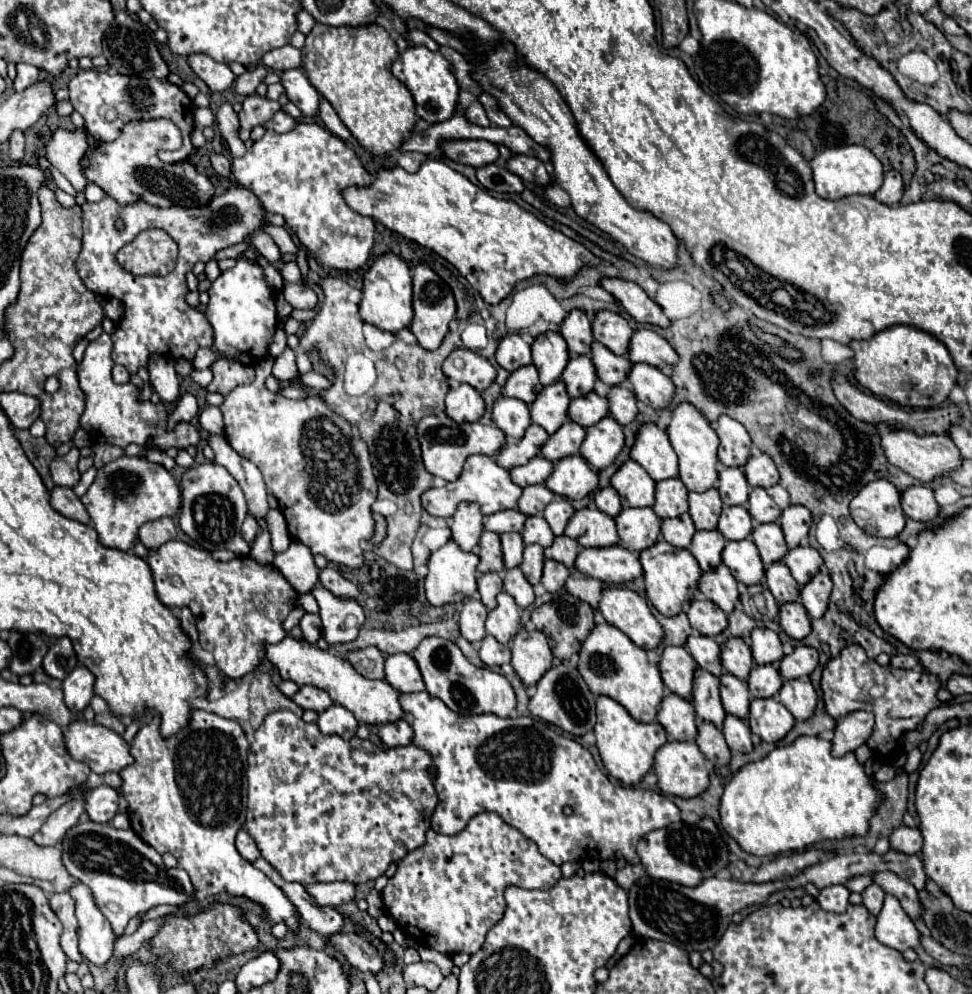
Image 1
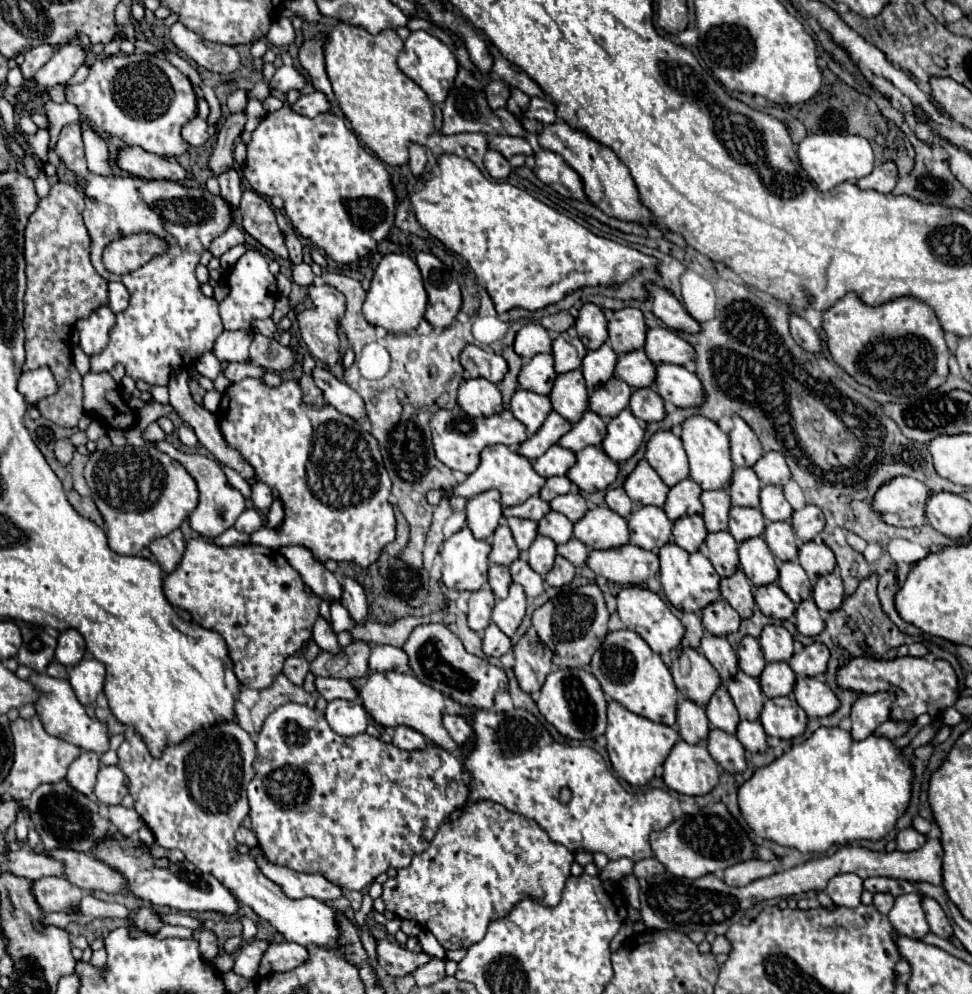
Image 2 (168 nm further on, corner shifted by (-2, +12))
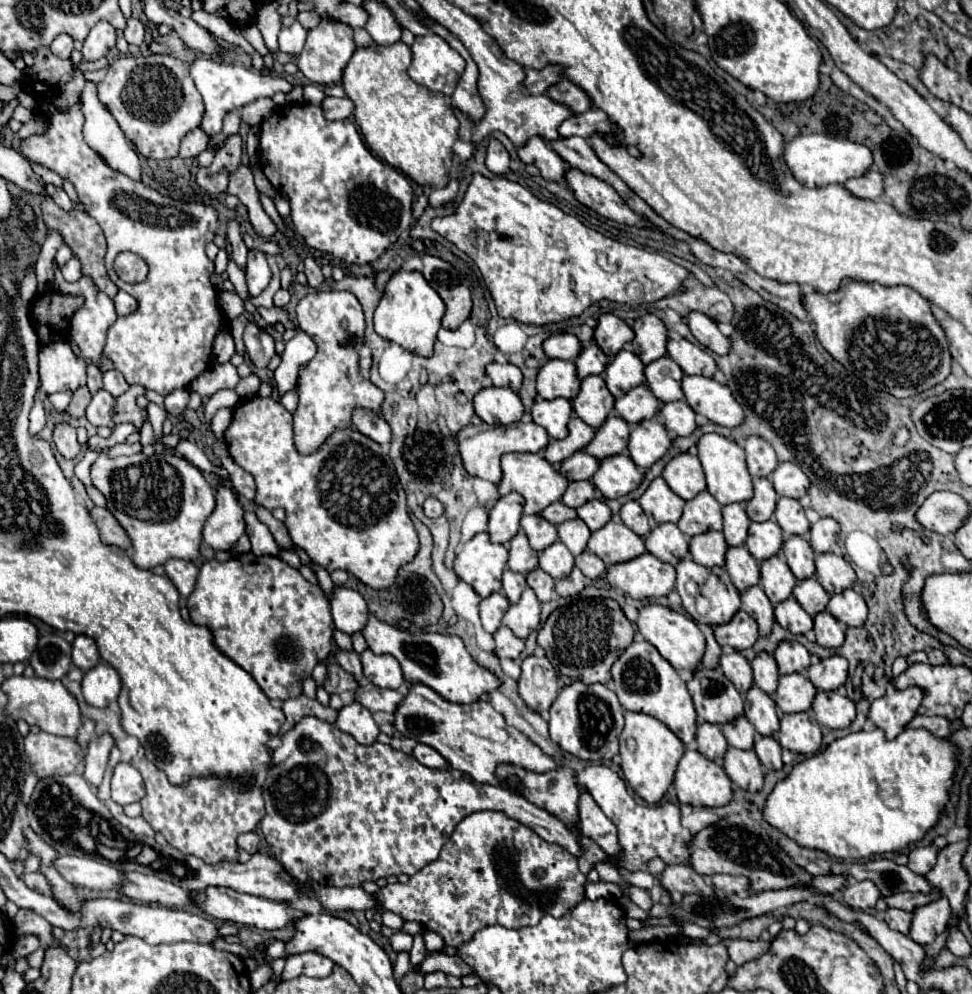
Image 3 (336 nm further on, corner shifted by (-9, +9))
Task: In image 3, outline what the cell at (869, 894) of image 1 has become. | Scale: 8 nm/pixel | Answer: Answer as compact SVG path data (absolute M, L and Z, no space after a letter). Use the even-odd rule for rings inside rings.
M889 907L885 911L885 923L895 929L895 931L901 931L901 933L907 933L909 931L909 923L911 923L911 913L909 911L903 911L903 909L895 909L895 907Z

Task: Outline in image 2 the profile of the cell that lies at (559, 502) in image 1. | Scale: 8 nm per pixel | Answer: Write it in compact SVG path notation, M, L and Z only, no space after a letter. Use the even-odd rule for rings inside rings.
M572 484L572 490L568 494L554 498L550 502L550 506L552 506L552 510L564 514L570 522L578 522L588 512L588 504L575 484Z

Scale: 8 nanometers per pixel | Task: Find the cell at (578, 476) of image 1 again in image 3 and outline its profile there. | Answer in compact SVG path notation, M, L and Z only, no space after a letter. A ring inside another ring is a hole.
M625 453L601 459L591 483L603 493L605 499L617 499L637 489L643 479L643 471L635 467L633 459Z

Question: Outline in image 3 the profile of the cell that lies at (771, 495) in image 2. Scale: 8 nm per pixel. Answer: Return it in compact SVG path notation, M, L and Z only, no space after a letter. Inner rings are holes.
M779 497L775 509L775 521L785 535L805 535L809 531L809 521L797 499Z

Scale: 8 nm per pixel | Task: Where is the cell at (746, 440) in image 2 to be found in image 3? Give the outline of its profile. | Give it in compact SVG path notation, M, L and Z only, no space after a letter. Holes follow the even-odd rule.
M757 435L747 437L745 453L747 453L747 469L751 477L767 477L779 463L773 447Z

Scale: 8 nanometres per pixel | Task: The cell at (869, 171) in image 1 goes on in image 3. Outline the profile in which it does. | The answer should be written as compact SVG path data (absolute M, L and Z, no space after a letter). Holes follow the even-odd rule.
M813 133L813 135L797 135L793 141L789 141L785 147L785 161L801 185L817 189L827 187L831 183L845 183L853 177L863 175L871 167L873 155L867 145Z

